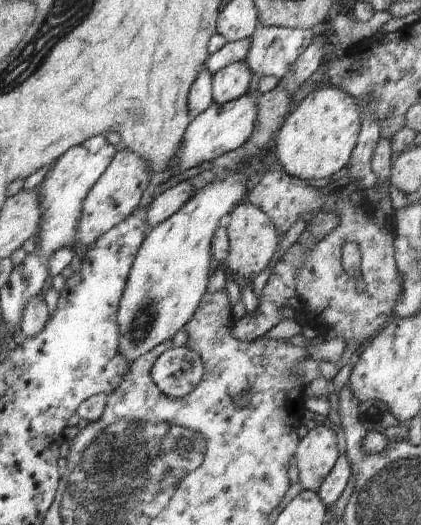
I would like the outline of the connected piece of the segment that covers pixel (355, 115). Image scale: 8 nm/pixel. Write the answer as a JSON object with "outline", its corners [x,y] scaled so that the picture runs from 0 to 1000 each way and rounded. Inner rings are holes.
{"outline":[[[748,162],[720,179],[713,192],[703,210],[679,221],[672,240],[653,261],[651,286],[658,309],[686,337],[701,337],[729,350],[736,343],[779,339],[827,316],[841,282],[848,278],[860,213],[841,187],[789,162],[765,171]]]}

